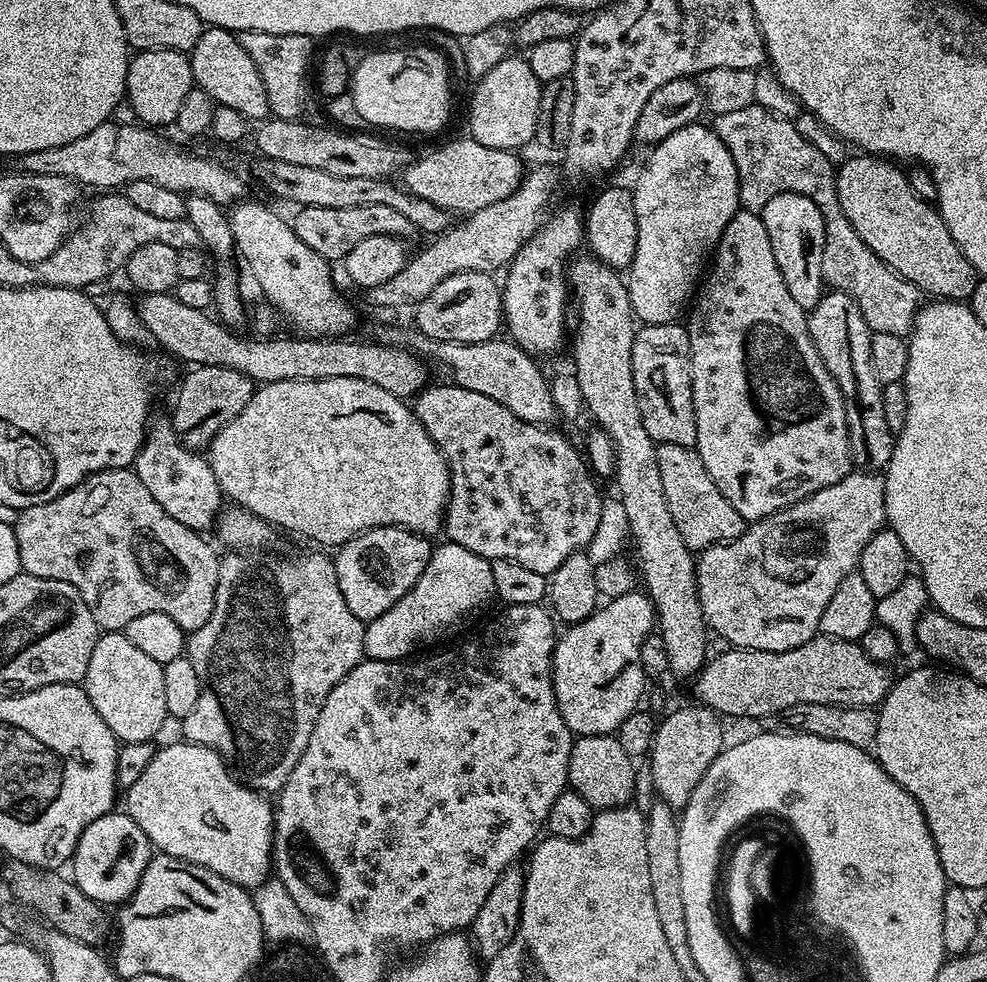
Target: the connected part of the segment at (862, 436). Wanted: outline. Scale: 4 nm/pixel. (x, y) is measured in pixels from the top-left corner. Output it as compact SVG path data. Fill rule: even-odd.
M835 290L825 291L821 296L818 306L811 309L808 316L808 333L816 344L818 354L830 370L830 374L838 382L840 392L844 396L844 409L848 415L848 439L851 443L853 453L862 457L865 465L870 463L870 448L866 442L870 439L870 432L864 429L864 416L860 413L860 400L856 397L856 364L852 361L852 352L848 349L848 316L859 317L858 306L846 294Z

